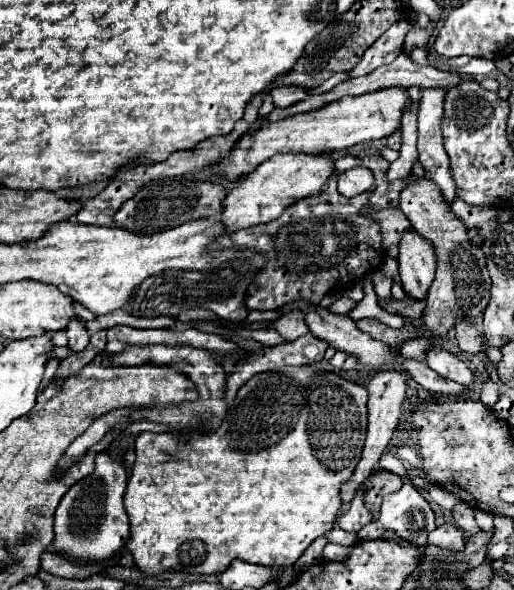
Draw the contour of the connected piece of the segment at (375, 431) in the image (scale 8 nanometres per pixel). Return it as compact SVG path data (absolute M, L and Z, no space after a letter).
M391 369L391 371L377 371L377 375L371 379L369 383L369 401L367 401L367 409L369 409L369 429L367 429L367 441L365 441L365 449L363 449L363 457L353 473L353 477L349 479L349 483L343 487L343 503L347 505L353 499L353 493L363 485L363 481L373 473L379 457L383 455L383 451L389 447L391 435L399 425L401 419L401 405L405 401L405 391L407 391L407 371L403 369Z

